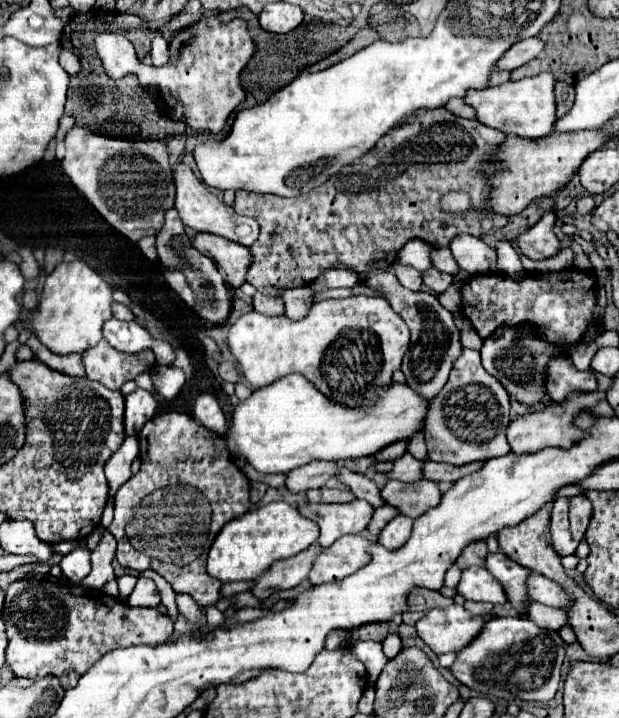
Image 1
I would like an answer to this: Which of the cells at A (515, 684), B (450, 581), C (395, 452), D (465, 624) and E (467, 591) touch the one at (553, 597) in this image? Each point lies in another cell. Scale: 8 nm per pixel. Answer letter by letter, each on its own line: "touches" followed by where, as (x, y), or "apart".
A: apart
B: apart
C: apart
D: apart
E: apart

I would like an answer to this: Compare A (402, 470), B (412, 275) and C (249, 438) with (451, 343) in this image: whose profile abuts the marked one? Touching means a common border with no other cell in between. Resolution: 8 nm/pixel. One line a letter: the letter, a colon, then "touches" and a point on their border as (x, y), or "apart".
A: apart
B: touches (401, 282)
C: touches (417, 392)

